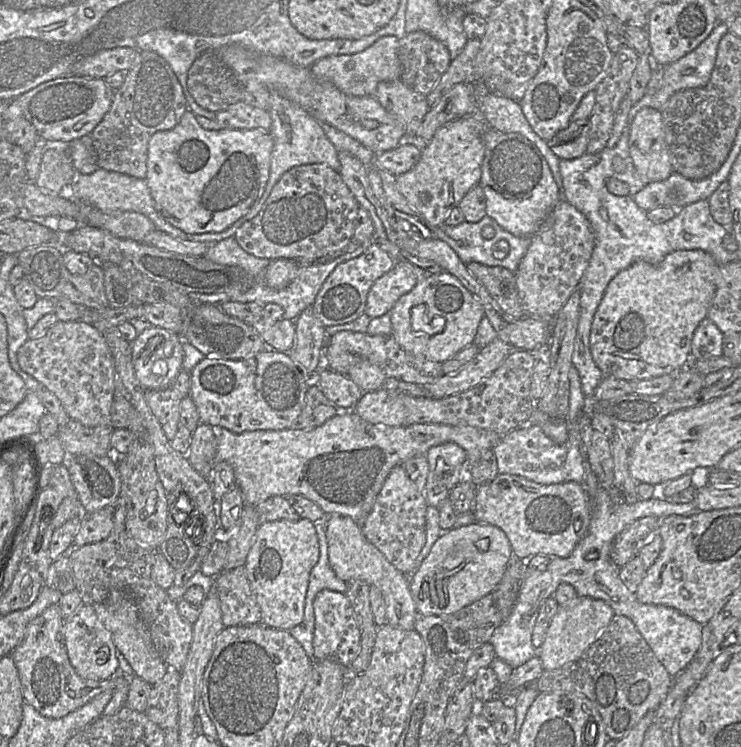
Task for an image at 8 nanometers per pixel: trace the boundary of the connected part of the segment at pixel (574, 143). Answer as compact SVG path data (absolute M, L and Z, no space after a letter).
M589 119L571 121L569 125L559 131L553 138L547 141L547 145L559 159L575 159L586 153L589 138Z

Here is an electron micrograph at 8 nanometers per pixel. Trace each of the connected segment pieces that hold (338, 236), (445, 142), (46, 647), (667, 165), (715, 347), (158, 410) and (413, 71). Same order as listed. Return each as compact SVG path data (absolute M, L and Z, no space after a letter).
M326 164L300 165L280 177L260 212L238 228L234 237L242 249L258 258L289 259L298 265L311 265L320 257L334 253L351 242L359 208L359 203L338 172Z
M467 115L442 126L421 149L420 159L409 171L396 176L398 191L409 206L433 227L444 224L449 212L463 197L479 185L485 147L484 132L491 128L480 115Z
M50 605L27 624L23 641L10 653L19 673L24 701L41 715L55 719L66 716L104 691L114 691L119 685L129 683L128 677L123 674L106 680L88 680L80 677L68 658L63 623L64 618L59 605Z
M645 107L637 112L631 124L629 149L638 174L647 184L664 181L672 174L670 151L659 110Z
M708 317L703 319L693 334L691 360L709 360L722 356L723 337L723 333Z
M171 386L162 389L145 389L144 398L159 421L166 438L171 441L179 428L182 398L179 398Z
M422 31L398 40L400 80L410 89L428 95L452 61L448 49Z

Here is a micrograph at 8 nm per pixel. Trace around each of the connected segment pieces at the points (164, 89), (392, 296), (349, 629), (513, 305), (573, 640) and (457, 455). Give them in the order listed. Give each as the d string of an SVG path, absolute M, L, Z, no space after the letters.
M137 52L136 60L125 72L123 84L114 92L110 109L91 132L91 138L99 168L145 179L151 136L174 128L188 107L173 70L157 53Z
M395 261L392 269L371 286L364 314L373 319L388 313L398 299L411 291L416 283L417 277L411 266L407 262Z
M322 590L313 602L315 627L313 635L313 661L329 660L348 668L361 648L361 630L345 593Z
M477 262L468 263L466 266L507 315L515 319L525 317L518 296L515 273L505 267L491 267Z
M577 597L572 602L559 605L538 649L544 671L560 669L577 661L592 645L614 617L613 609L602 600Z
M443 443L431 447L425 457L429 465L424 495L429 506L440 507L467 470L467 454L457 444Z

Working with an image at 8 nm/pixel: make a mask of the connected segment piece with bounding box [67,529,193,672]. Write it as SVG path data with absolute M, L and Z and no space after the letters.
M123 529L113 532L106 539L67 553L70 559L75 589L83 604L105 605L133 604L141 617L161 659L175 670L181 672L185 666L193 636L193 624L183 618L167 591L155 583L151 571L158 551L136 541Z

